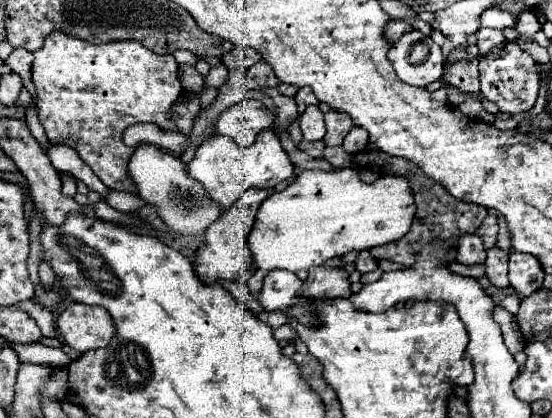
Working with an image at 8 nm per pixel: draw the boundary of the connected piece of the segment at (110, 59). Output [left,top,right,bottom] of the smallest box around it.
[32,31,182,193]

